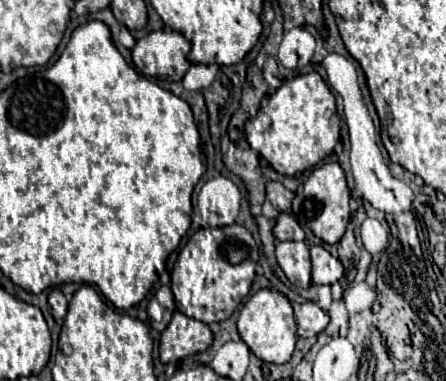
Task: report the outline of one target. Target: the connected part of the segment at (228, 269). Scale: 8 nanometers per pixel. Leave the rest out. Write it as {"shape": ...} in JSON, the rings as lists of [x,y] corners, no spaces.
{"shape":[[[242,225],[198,229],[180,249],[171,271],[171,290],[180,313],[202,323],[224,321],[248,295],[256,275],[258,245]]]}

